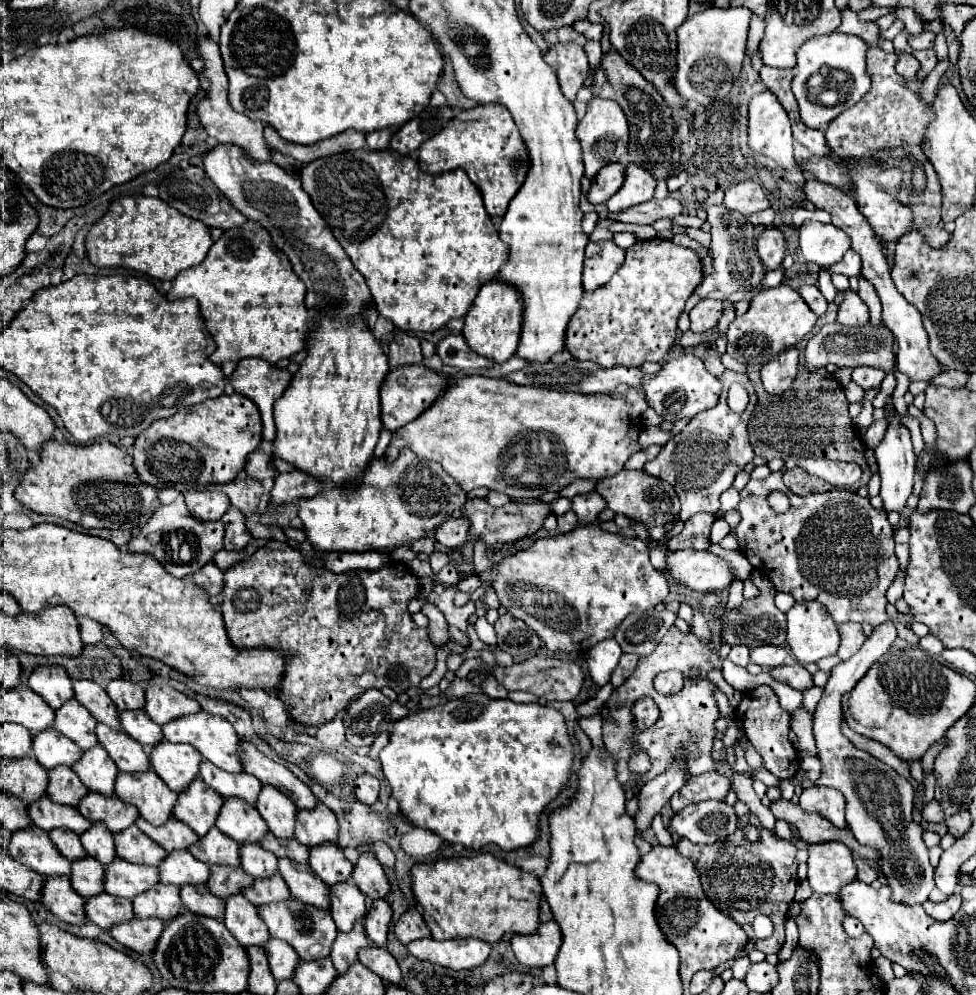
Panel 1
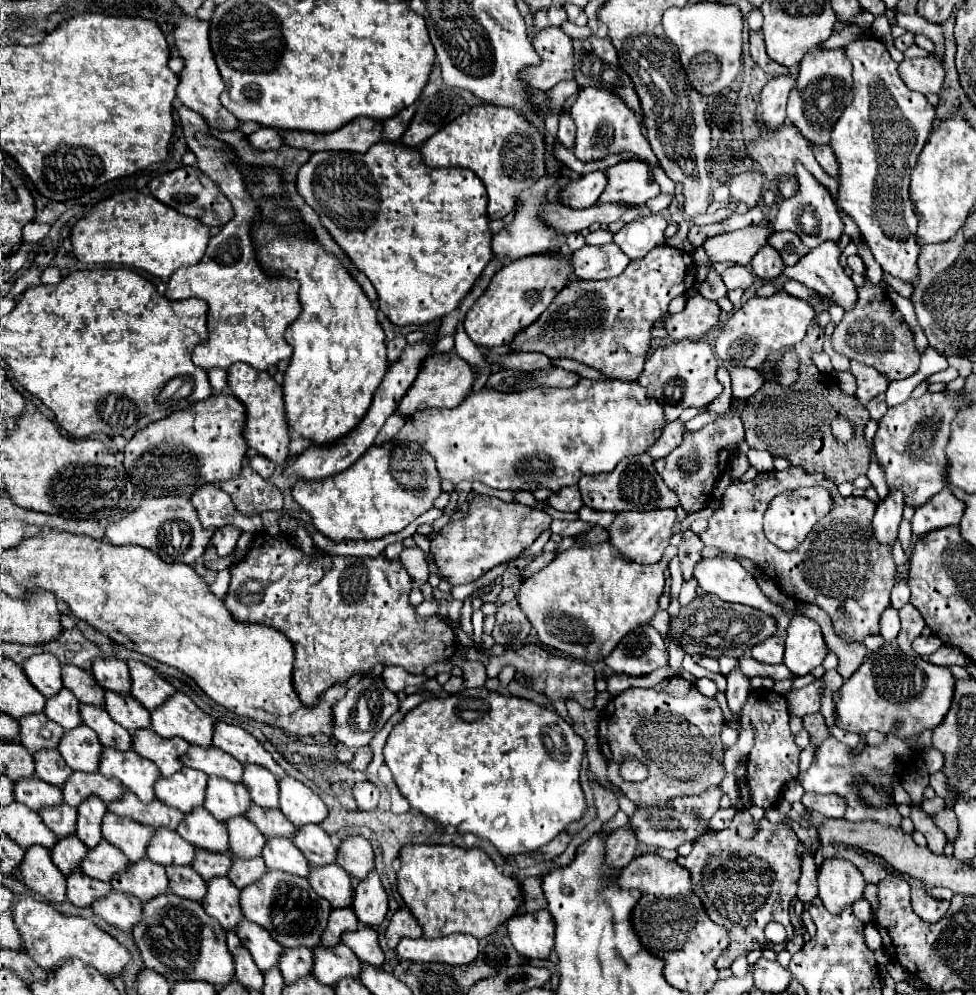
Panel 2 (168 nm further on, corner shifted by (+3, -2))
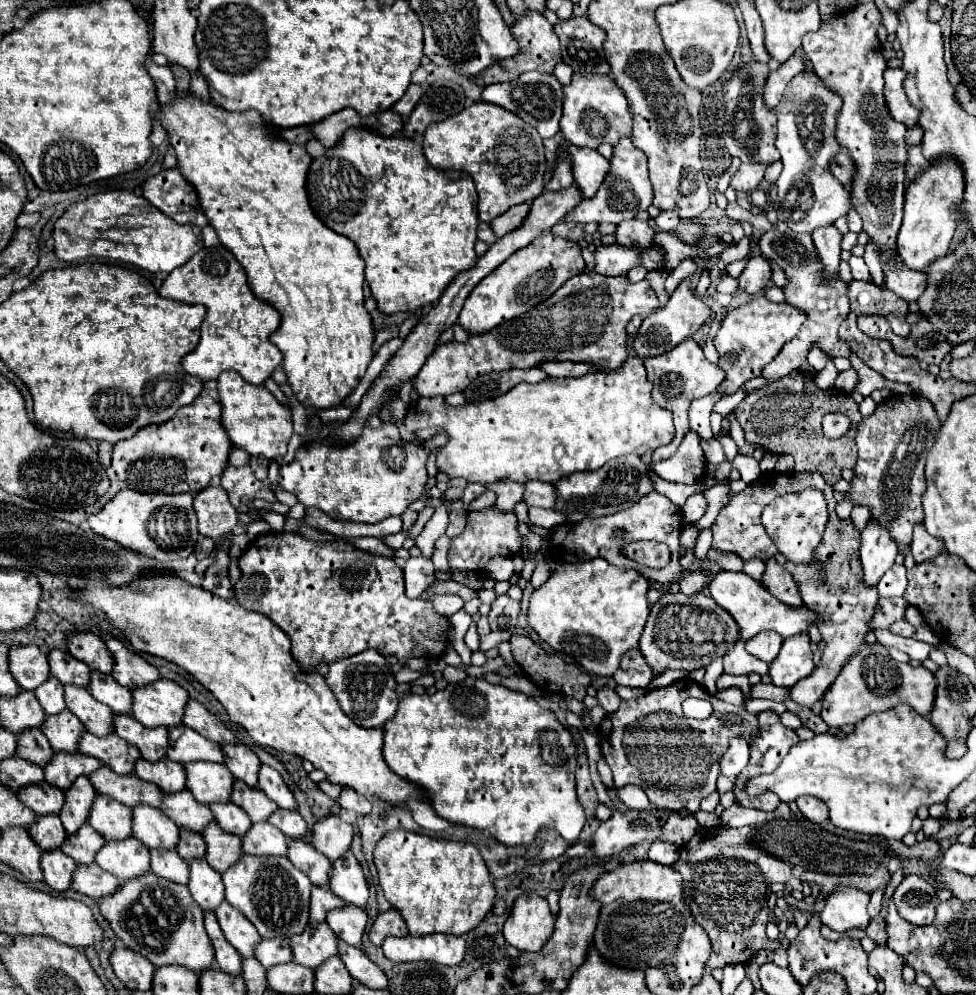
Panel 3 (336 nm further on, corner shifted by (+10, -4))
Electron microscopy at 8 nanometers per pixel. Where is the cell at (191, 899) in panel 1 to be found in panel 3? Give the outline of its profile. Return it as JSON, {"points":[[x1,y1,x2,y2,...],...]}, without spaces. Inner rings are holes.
{"points":[[151,851,151,871,167,881,187,885,189,865,177,855,177,851]]}

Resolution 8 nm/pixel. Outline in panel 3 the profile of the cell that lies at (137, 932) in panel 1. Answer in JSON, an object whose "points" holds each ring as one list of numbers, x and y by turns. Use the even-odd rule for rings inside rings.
{"points":[[93,863,91,867,77,867,73,875,71,887,93,901,101,901,103,897,113,895,121,885,121,879,107,875,107,871,99,871,99,865]]}

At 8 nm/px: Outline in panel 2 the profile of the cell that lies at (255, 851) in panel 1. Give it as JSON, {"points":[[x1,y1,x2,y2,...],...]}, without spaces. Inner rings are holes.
{"points":[[232,817,230,821,226,821,228,827,228,835,230,835,230,851,234,853,234,857,242,857,242,859,250,859,260,855,266,837,262,837,262,833,258,833,258,829,254,829,254,823,246,817]]}

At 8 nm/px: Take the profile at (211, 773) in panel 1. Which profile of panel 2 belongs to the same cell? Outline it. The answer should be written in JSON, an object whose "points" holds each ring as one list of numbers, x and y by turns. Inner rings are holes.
{"points":[[190,745,186,751,186,757,182,757,182,763,192,769,200,769,206,775,218,775,226,777,234,783,242,781,242,765,240,761,234,761,228,753,222,753,218,747,202,749,200,745]]}

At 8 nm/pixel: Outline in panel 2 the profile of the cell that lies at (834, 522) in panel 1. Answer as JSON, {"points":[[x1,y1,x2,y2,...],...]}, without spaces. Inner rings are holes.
{"points":[[786,469,760,473,750,483,730,483,722,495,720,509,708,519,708,529,700,533,706,547,714,547,726,555,746,557,756,563,766,577,780,585,780,589,802,603,822,607,832,619,832,627,844,641,862,643,868,635,880,633,880,617,890,605,890,591,894,587,892,547,874,541,872,515,876,503,866,497,842,497,838,487,826,479,824,473,808,473,804,469],[796,487,828,487,834,497,832,511,816,523,814,531,796,551,782,551,772,545,762,531,762,515,768,503,788,489]]}

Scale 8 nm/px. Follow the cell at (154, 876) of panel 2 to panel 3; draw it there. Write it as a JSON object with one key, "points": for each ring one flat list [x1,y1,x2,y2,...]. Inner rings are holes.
{"points":[[135,837,125,839,125,843,105,843,95,863,121,881,137,879,151,871,151,855]]}

